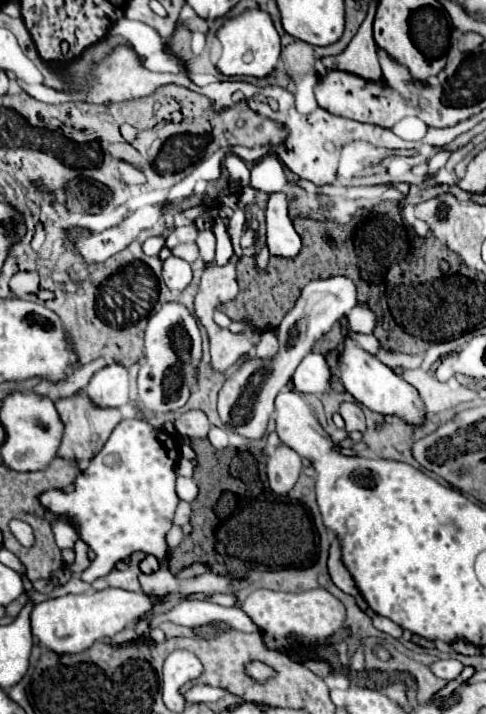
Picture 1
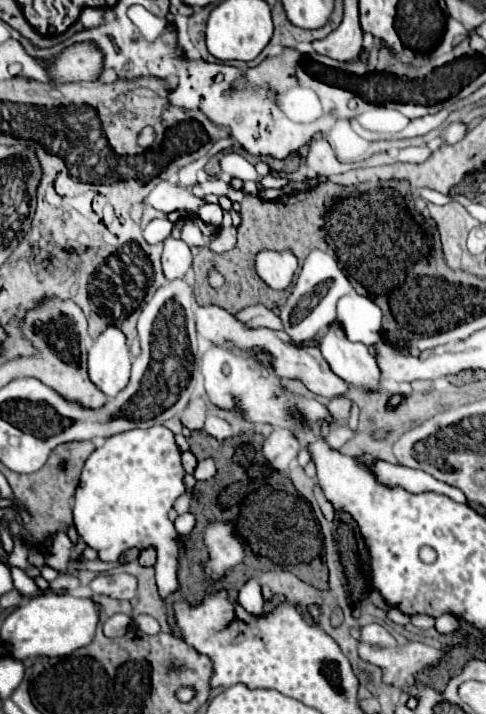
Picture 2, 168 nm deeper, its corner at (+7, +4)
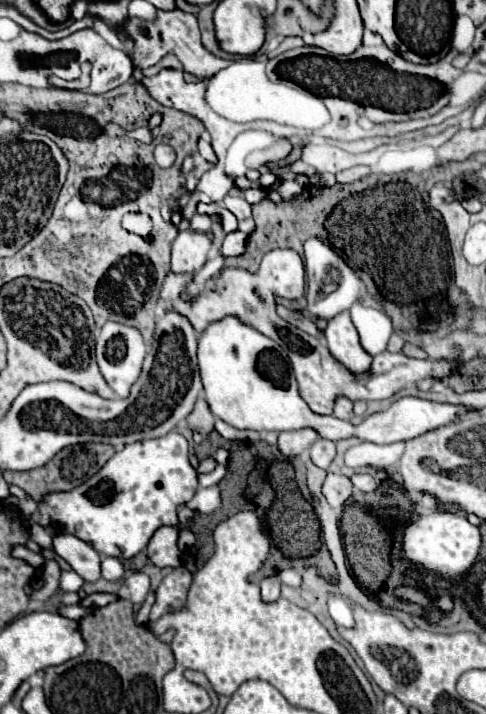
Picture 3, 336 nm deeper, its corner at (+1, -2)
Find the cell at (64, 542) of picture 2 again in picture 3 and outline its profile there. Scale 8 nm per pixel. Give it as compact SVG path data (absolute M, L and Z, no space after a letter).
M64 571L62 577L60 577L60 589L64 593L68 593L68 591L80 591L82 585L84 585L84 579L78 573L74 573L74 571Z

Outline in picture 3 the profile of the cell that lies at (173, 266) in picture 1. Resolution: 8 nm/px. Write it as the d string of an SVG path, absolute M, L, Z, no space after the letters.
M194 229L180 231L172 241L172 271L174 273L198 273L206 263L206 255L212 247L210 233L198 233Z

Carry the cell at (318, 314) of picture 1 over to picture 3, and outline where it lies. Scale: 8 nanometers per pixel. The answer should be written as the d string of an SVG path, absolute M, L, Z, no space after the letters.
M310 237L304 243L304 265L306 265L306 277L308 277L306 309L312 317L324 317L328 321L334 315L350 309L352 303L358 299L362 291L362 281L358 279L358 275L354 275L354 271L350 271L346 261L332 247L328 247L320 237Z

